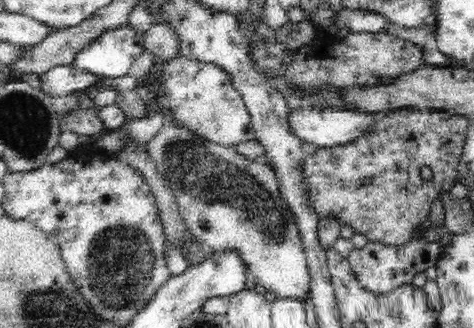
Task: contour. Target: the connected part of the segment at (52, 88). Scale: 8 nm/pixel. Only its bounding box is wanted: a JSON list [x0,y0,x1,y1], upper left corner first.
[39,62,104,98]

